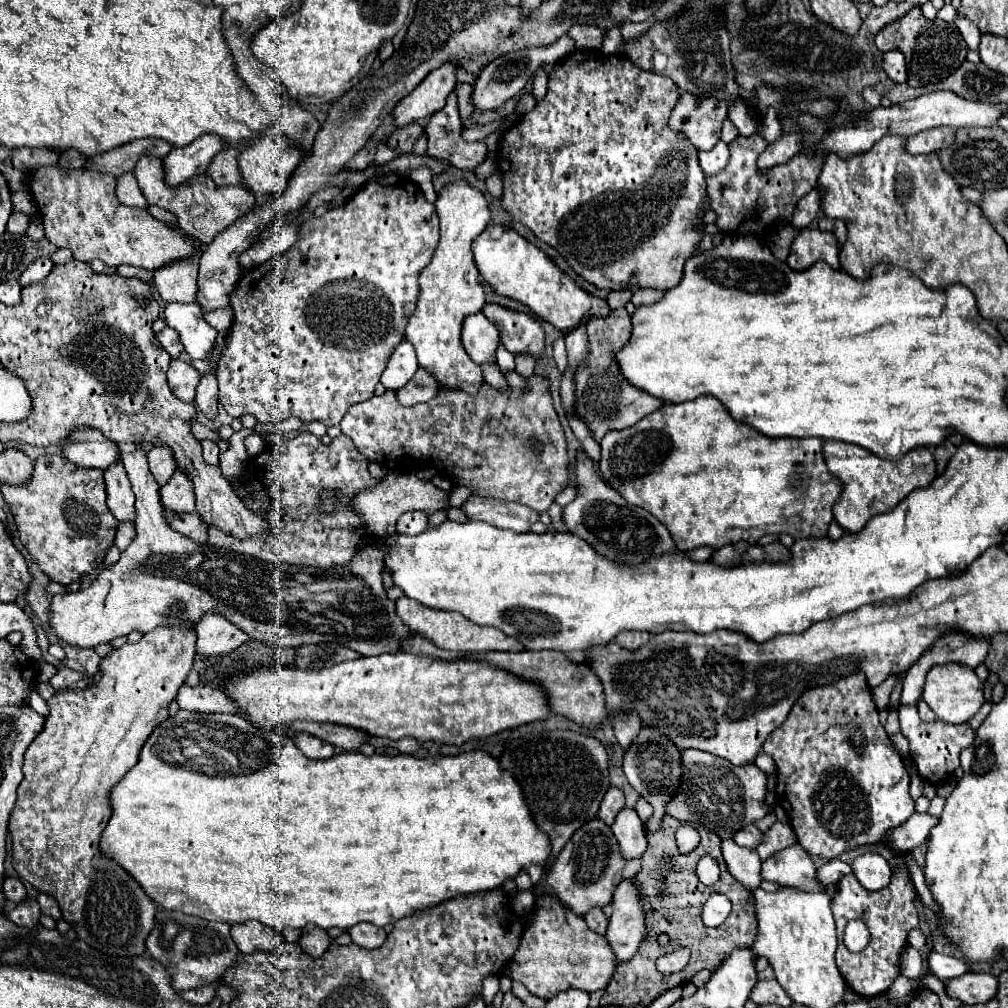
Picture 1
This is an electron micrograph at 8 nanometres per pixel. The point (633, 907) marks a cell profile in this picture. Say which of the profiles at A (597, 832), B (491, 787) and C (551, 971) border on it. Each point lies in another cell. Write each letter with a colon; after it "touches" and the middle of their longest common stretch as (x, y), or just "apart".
A: touches (615, 890)
B: apart
C: touches (611, 948)

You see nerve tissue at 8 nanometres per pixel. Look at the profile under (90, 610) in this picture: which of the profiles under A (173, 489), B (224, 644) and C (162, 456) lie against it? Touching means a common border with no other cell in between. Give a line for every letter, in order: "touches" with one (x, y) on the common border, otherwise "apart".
A: touches (160, 501)
B: touches (225, 619)
C: touches (151, 472)

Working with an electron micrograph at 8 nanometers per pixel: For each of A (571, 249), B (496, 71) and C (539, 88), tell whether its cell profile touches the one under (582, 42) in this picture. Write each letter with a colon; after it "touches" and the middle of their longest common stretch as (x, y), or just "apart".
A: touches (587, 49)
B: touches (572, 40)
C: apart

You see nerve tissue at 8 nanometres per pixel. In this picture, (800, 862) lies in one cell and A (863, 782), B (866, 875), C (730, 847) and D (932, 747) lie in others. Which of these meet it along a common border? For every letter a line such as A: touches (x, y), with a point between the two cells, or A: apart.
A: touches (805, 850)
B: apart
C: touches (760, 871)
D: apart

